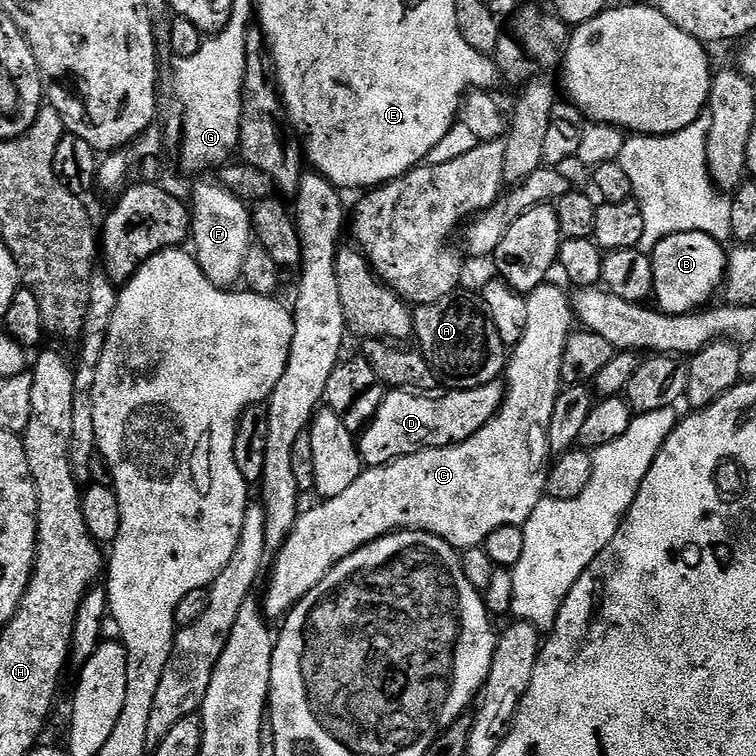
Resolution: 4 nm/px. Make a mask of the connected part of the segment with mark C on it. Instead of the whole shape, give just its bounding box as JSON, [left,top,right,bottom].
[262,282,574,622]

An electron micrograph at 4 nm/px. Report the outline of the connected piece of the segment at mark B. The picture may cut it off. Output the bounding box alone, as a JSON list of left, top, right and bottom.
[650,234,728,316]

